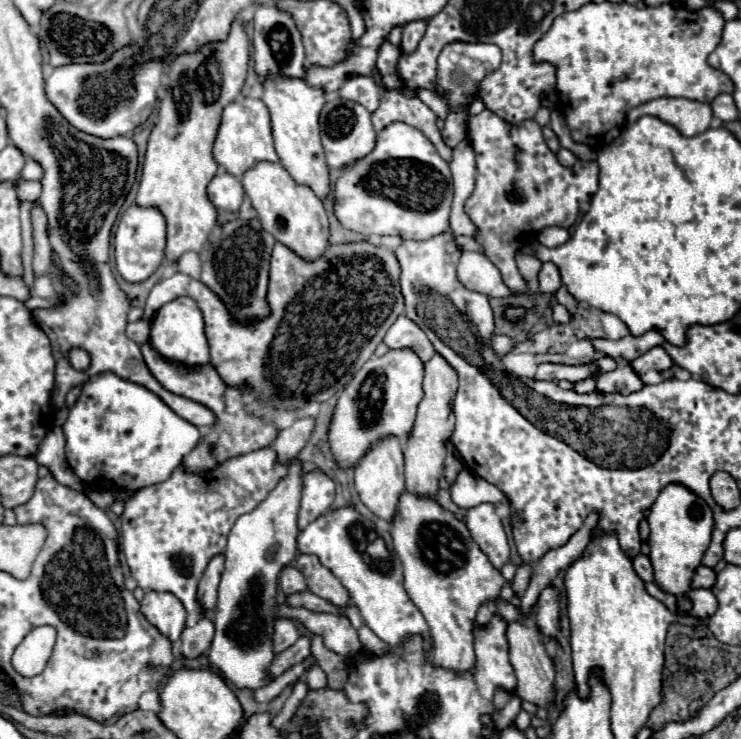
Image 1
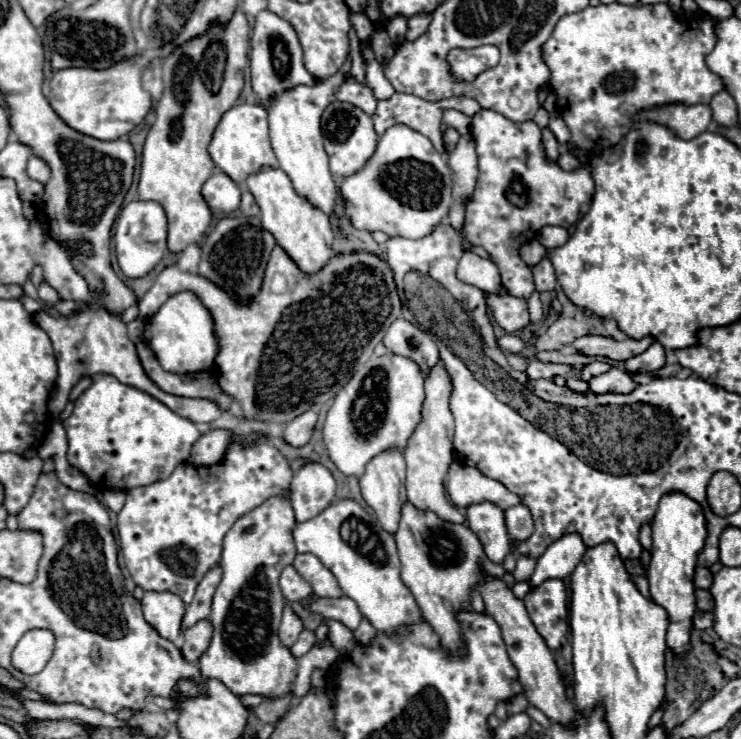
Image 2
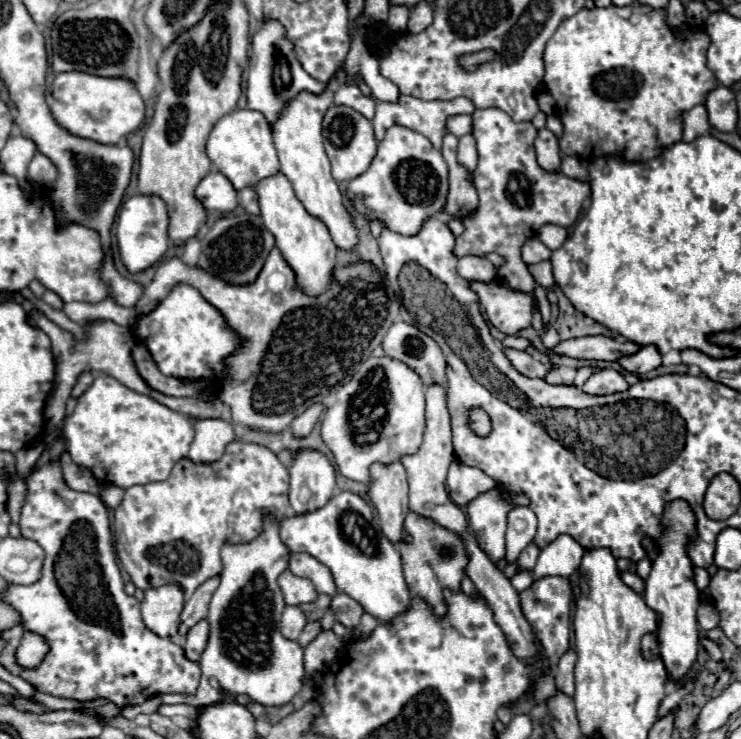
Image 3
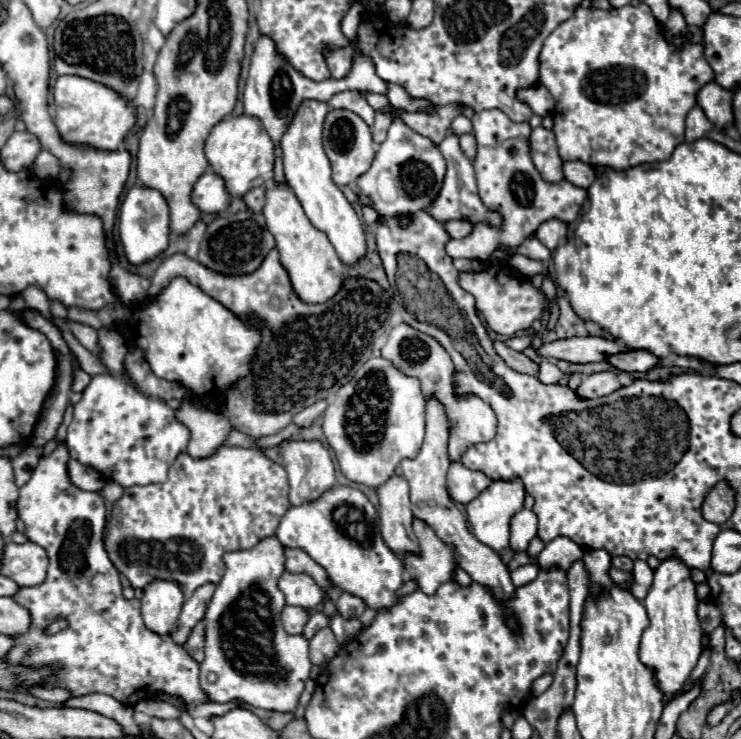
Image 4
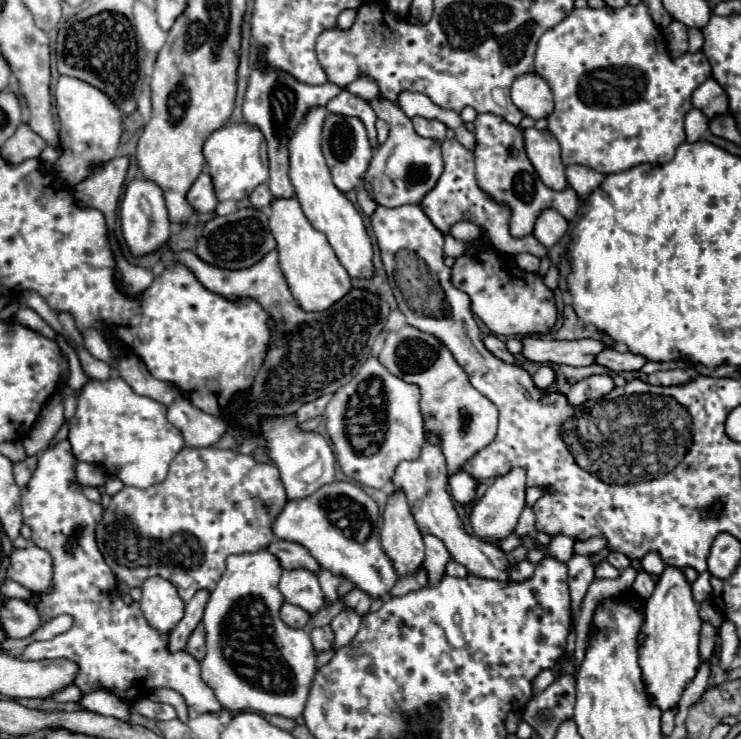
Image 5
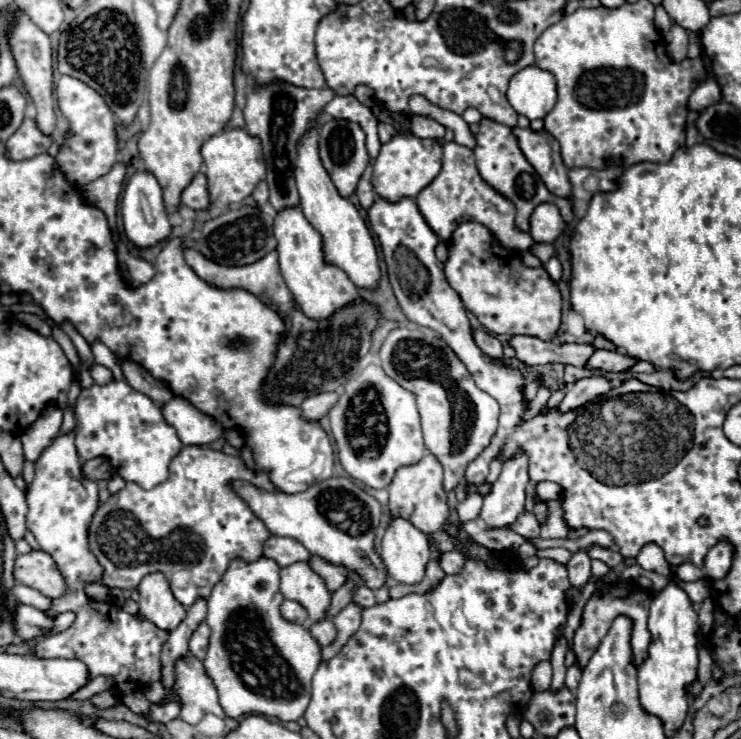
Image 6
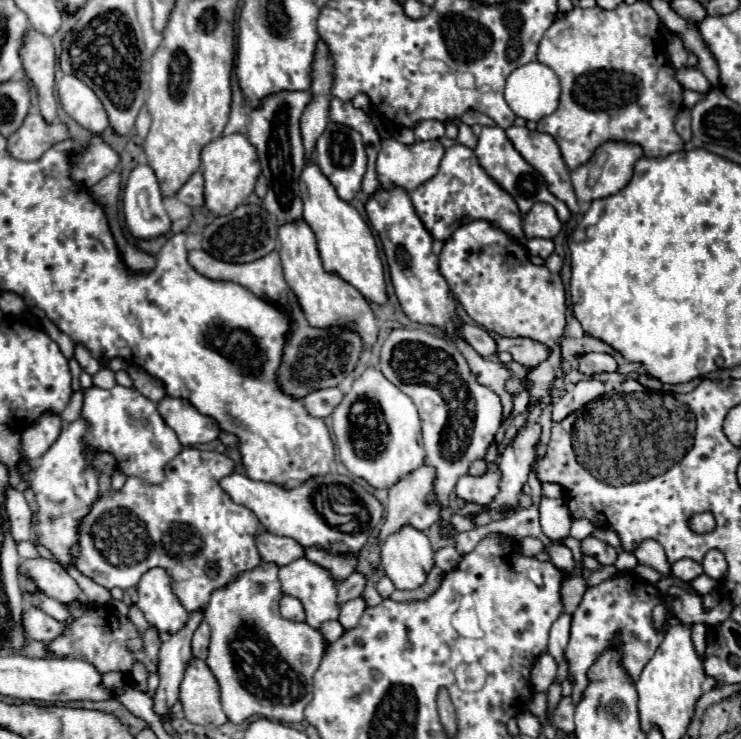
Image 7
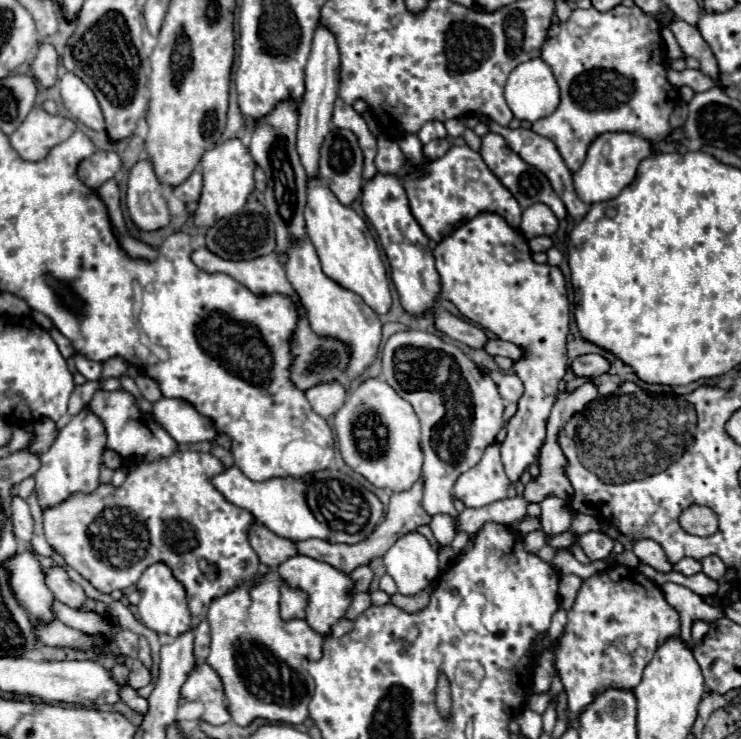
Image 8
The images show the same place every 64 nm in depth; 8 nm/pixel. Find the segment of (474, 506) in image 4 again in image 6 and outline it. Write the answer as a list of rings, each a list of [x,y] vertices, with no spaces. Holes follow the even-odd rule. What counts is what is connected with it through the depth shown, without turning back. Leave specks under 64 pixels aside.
[[[514,456],[502,466],[500,478],[484,496],[480,520],[486,528],[508,528],[516,522],[516,518],[524,512],[526,484],[528,460],[524,460],[524,456]]]

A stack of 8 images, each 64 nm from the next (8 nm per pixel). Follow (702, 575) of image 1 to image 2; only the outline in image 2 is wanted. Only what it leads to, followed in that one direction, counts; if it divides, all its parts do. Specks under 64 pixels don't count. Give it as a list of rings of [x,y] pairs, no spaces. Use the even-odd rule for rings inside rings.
[[[698,566],[698,568],[696,568],[696,576],[694,576],[694,586],[708,590],[708,588],[712,586],[712,578],[714,578],[714,576],[712,576],[712,572],[710,572],[708,568]]]

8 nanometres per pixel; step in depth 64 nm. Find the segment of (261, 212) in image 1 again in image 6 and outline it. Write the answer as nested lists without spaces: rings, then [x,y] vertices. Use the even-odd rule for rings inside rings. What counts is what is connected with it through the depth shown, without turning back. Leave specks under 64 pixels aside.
[[[300,206],[294,208],[282,208],[274,218],[274,236],[278,240],[278,256],[280,256],[280,270],[286,280],[286,286],[290,288],[296,304],[306,316],[312,316],[314,320],[328,318],[334,310],[350,304],[358,298],[356,286],[346,276],[344,270],[340,270],[334,264],[328,264],[324,260],[322,250],[322,236],[318,230],[314,230],[308,220],[302,214]]]

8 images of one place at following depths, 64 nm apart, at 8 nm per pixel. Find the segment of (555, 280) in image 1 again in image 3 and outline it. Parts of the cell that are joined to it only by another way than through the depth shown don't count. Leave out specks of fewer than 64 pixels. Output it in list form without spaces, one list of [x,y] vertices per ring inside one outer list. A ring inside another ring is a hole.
[[[548,260],[540,262],[540,264],[532,264],[528,266],[536,284],[542,288],[552,288],[554,286],[554,276],[552,276],[552,264]]]

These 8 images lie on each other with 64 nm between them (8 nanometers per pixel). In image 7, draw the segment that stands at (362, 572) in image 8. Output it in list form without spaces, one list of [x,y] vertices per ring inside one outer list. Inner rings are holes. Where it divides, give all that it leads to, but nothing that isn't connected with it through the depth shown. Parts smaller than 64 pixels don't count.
[[[352,574],[352,576],[348,576],[348,580],[344,580],[344,584],[340,584],[338,586],[338,606],[342,606],[342,604],[346,604],[348,600],[354,600],[354,598],[358,598],[360,594],[362,594],[362,590],[364,590],[364,576],[362,574]]]

